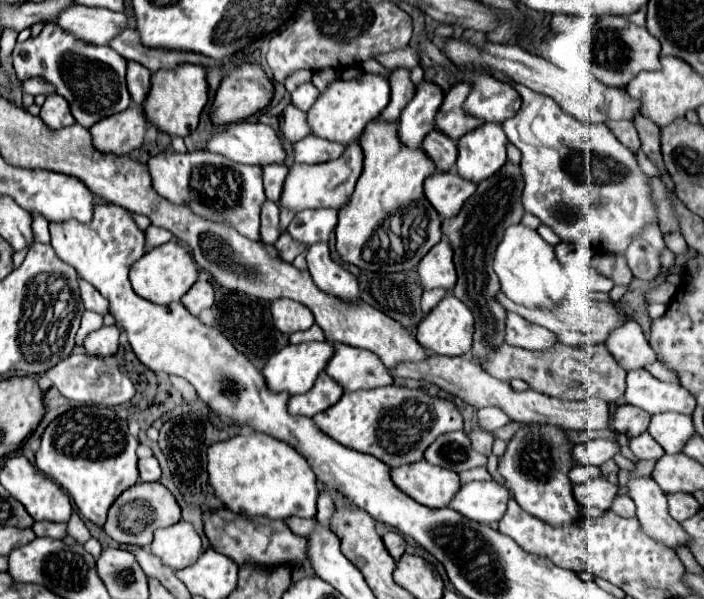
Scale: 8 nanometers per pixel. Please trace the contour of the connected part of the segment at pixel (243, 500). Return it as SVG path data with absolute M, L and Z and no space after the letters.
M251 432L251 434L237 434L225 442L215 442L207 450L207 472L209 472L209 484L215 492L215 496L235 514L243 516L265 516L271 520L287 520L291 516L297 518L315 518L317 508L317 484L315 474L307 460L303 460L301 454L295 454L295 450L289 444L283 444L281 440L275 440L269 434L263 432Z

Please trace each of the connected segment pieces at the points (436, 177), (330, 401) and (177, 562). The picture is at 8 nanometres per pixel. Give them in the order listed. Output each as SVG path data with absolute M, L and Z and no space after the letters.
M435 172L425 180L425 196L441 218L451 218L463 202L475 192L475 184L461 178L457 172Z
M321 372L309 392L289 398L287 410L291 416L309 416L311 418L317 412L323 412L329 406L333 406L341 396L343 396L343 388L339 384L335 384L335 380L331 380L325 372Z
M179 520L169 528L157 530L149 550L171 570L181 570L197 562L201 552L201 538L189 522Z

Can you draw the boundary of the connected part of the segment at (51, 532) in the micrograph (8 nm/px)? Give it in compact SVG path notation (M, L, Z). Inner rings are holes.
M35 522L33 526L33 532L37 536L49 536L49 538L63 538L67 532L65 532L65 524L55 524L55 522Z

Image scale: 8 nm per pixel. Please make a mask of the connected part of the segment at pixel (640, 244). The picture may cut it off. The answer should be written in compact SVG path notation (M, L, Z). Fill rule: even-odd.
M655 224L655 228L645 228L643 236L639 236L639 240L635 240L631 248L627 248L625 258L633 276L647 282L657 280L663 272L661 266L663 250L665 250L665 242L663 242L663 234L659 232L659 226Z

